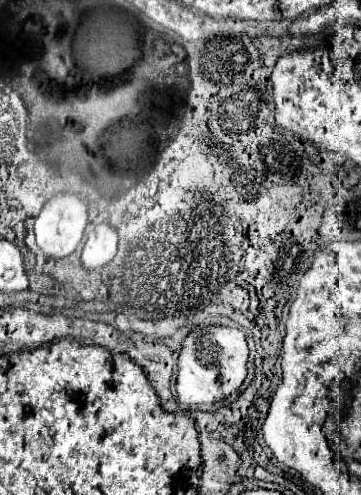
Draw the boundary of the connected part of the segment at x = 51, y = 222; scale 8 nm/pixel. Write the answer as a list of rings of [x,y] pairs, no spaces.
[[[55,195],[51,201],[45,203],[39,219],[35,221],[35,237],[39,249],[51,257],[51,259],[65,259],[73,251],[77,251],[77,245],[83,239],[83,231],[87,225],[87,201],[79,195]]]

